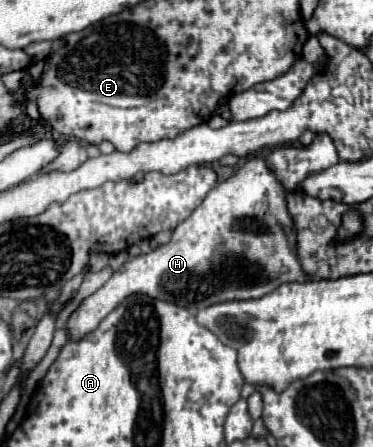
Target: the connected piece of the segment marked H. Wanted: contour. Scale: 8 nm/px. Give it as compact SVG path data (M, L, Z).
M251 157L229 179L221 181L213 191L209 191L203 203L181 225L177 225L167 245L161 245L147 255L139 255L125 261L99 291L87 297L67 321L69 337L81 339L87 333L91 333L101 323L101 319L107 313L111 313L131 293L143 293L155 299L175 303L185 309L203 309L221 301L257 299L275 291L283 283L311 279L301 269L299 257L295 253L297 231L293 229L293 219L289 217L285 195L287 195L287 189L281 185L273 169L267 165L267 159Z

